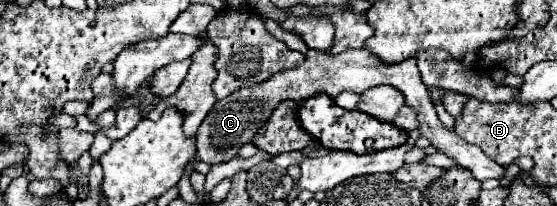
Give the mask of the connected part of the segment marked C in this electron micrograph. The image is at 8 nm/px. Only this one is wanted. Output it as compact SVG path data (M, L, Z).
M310 49L306 53L304 67L284 69L284 71L276 73L276 77L270 77L268 81L264 81L264 85L242 87L242 89L230 93L228 97L224 97L222 101L216 101L216 105L212 107L212 111L208 113L208 117L202 121L202 125L198 129L198 139L196 139L198 159L204 163L210 163L210 165L230 161L244 143L252 141L252 137L256 135L256 129L260 129L260 125L264 125L264 121L268 121L268 117L272 115L272 109L276 109L276 105L280 105L280 101L286 101L286 99L304 101L308 97L314 97L316 93L326 93L330 97L336 97L342 91L364 93L366 89L376 87L376 85L390 85L390 87L396 87L398 91L402 91L406 103L418 111L422 135L432 141L434 149L454 157L458 167L470 169L478 181L502 179L506 175L506 167L498 165L488 155L484 155L476 145L470 145L468 141L464 141L462 137L458 137L454 131L446 129L440 123L436 109L430 101L428 89L420 79L416 57L410 57L410 59L404 59L400 63L392 65L392 63L384 63L380 57L374 57L374 53L370 53L366 49L356 49L356 51L352 49L352 51L344 51L340 55L328 55L328 53Z

